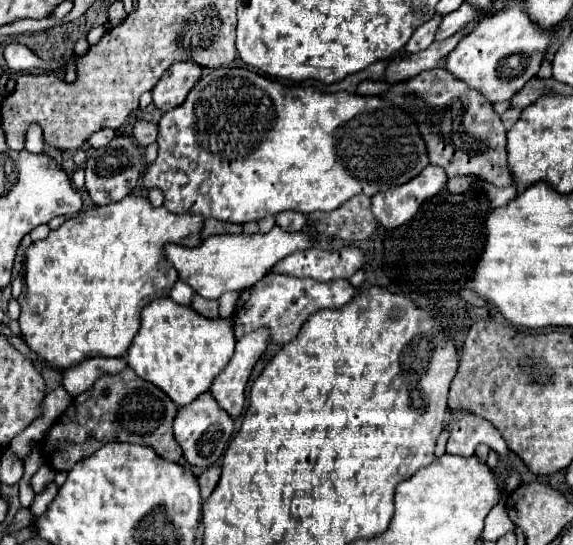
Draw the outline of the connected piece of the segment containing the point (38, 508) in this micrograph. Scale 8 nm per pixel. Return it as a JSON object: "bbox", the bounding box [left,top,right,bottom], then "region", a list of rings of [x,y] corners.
{"bbox":[31,482,57,516],"region":[[[51,482],[43,492],[39,492],[39,494],[35,494],[35,500],[33,500],[33,504],[31,504],[31,512],[35,514],[35,516],[41,516],[43,514],[43,510],[47,510],[47,506],[49,506],[49,502],[55,498],[55,494],[57,494],[57,484],[55,482]]]}

